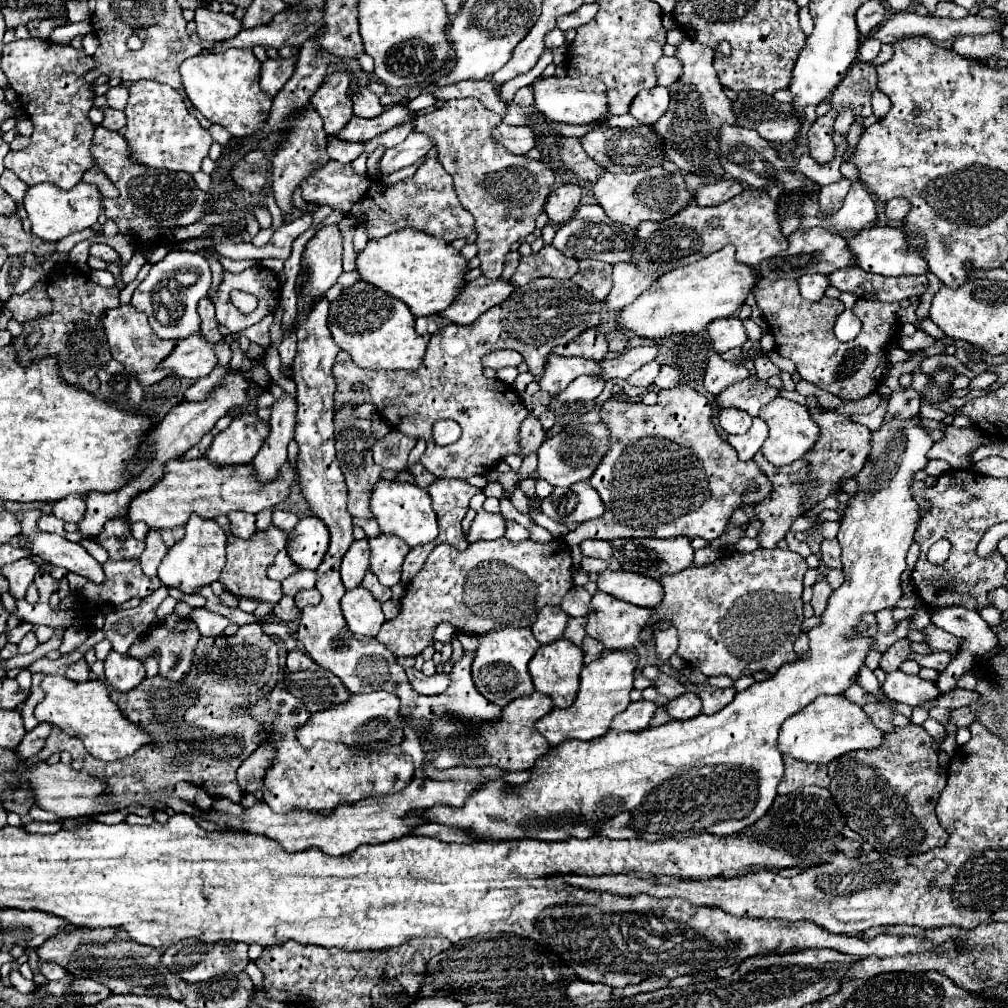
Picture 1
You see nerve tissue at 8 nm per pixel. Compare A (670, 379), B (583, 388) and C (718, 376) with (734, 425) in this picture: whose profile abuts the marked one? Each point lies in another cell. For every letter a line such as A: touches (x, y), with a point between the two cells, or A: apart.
A: apart
B: apart
C: apart

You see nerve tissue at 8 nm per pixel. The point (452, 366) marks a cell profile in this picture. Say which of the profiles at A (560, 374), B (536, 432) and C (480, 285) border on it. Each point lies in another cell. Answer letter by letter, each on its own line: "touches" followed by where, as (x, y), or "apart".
A: touches (544, 363)
B: touches (519, 430)
C: touches (484, 311)

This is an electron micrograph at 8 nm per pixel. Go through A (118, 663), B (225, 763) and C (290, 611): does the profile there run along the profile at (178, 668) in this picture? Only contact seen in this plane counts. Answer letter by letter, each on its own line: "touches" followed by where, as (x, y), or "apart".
A: touches (133, 656)
B: touches (189, 668)
C: apart

